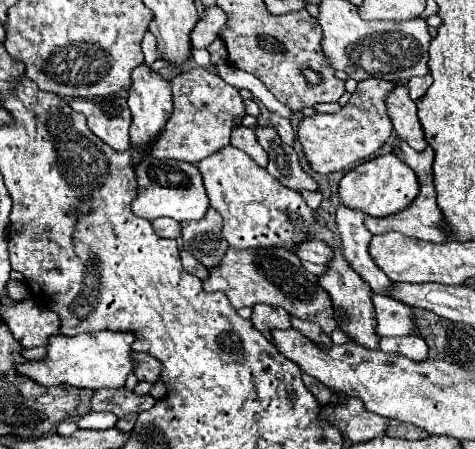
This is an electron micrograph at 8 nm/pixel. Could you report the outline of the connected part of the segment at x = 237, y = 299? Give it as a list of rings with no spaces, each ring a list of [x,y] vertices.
[[[229,247],[219,263],[219,267],[209,269],[209,277],[203,279],[203,289],[223,291],[235,309],[253,307],[257,303],[267,303],[273,307],[281,307],[287,313],[319,323],[325,333],[335,329],[331,309],[331,297],[317,283],[317,277],[309,273],[301,261],[285,247],[267,247],[267,249],[235,249]]]

